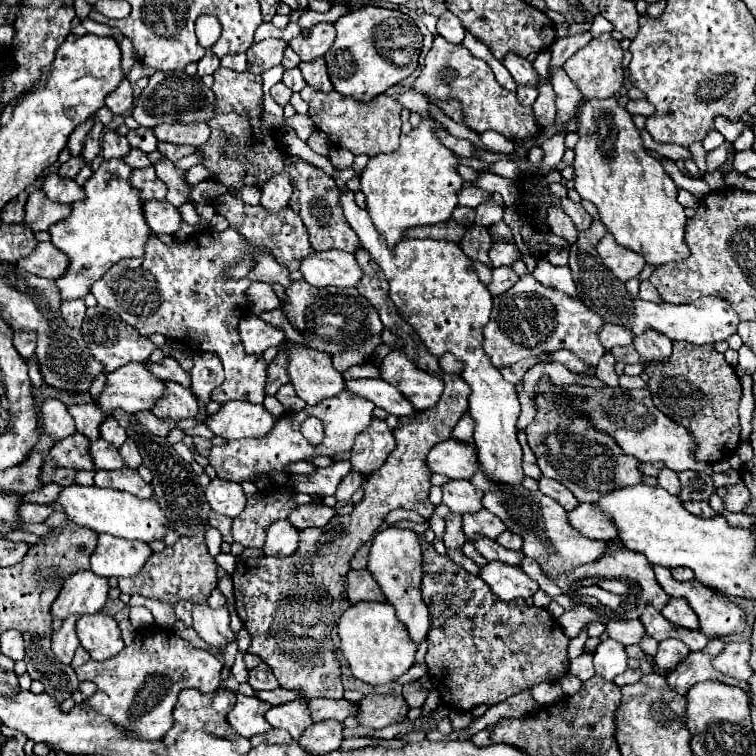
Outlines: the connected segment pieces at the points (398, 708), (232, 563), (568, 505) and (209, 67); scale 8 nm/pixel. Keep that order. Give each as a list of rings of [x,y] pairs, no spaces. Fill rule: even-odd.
[[[366,696],[358,708],[358,724],[370,728],[384,728],[388,724],[400,722],[408,712],[408,704],[402,696]]]
[[[220,553],[216,558],[216,562],[228,574],[232,575],[236,567],[237,558],[232,554]]]
[[[542,476],[542,478],[538,480],[538,488],[540,488],[540,492],[544,492],[546,496],[554,498],[566,512],[570,512],[570,510],[576,508],[576,504],[578,504],[578,500],[574,498],[574,494],[572,494],[564,484],[560,484],[560,482],[552,480],[552,478]]]
[[[206,54],[204,58],[198,60],[198,76],[204,76],[204,74],[214,74],[220,66],[220,60],[214,56],[214,54]]]

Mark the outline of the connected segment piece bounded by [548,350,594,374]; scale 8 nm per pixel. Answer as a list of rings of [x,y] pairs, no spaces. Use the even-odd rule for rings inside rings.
[[[568,350],[552,352],[552,354],[548,354],[548,358],[550,358],[550,362],[560,362],[560,364],[564,364],[570,372],[586,372],[586,374],[594,374],[594,368],[586,366],[582,360],[578,360],[578,358],[576,358],[572,352],[568,352]]]

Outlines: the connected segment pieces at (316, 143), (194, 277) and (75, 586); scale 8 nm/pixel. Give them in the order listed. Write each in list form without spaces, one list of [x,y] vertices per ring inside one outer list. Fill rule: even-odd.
[[[314,130],[312,136],[308,138],[308,146],[310,146],[314,152],[318,152],[318,154],[328,156],[328,152],[330,152],[330,138],[328,138],[324,132]]]
[[[226,228],[222,232],[212,230],[212,234],[202,232],[188,242],[172,244],[164,244],[152,234],[144,256],[120,260],[120,264],[114,264],[110,272],[92,286],[92,290],[102,308],[118,314],[142,336],[158,332],[182,344],[214,352],[226,370],[226,380],[212,390],[210,398],[214,402],[224,404],[228,400],[248,400],[262,404],[266,396],[266,362],[262,356],[248,356],[238,338],[238,322],[246,314],[246,288],[254,280],[280,282],[288,288],[290,274],[276,262],[272,252],[252,248],[252,244],[234,232],[234,228]],[[242,252],[256,254],[256,268],[252,268],[244,280],[232,280],[228,278],[228,270],[240,260]]]
[[[90,570],[76,572],[64,582],[64,588],[54,600],[50,614],[60,620],[66,620],[68,616],[96,614],[106,604],[108,588],[108,578],[96,576]]]

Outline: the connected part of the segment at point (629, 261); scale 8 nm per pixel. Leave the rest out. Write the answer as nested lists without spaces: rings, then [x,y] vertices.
[[[606,234],[600,240],[598,254],[600,254],[604,266],[610,268],[612,274],[622,282],[628,282],[630,278],[636,278],[642,272],[642,268],[646,266],[644,258],[640,254],[618,246],[612,234]]]

